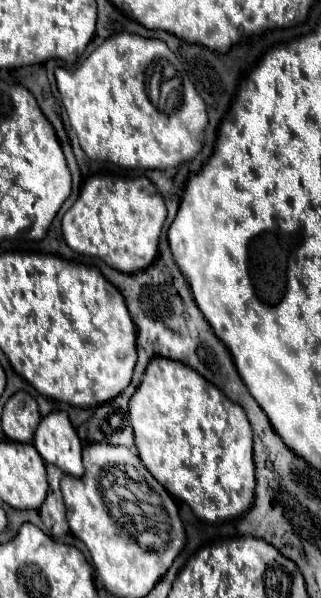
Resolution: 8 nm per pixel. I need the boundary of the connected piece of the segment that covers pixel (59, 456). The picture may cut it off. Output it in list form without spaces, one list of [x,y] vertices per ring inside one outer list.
[[[52,411],[42,417],[32,443],[46,463],[60,467],[68,475],[80,477],[84,473],[82,443],[64,411]]]

